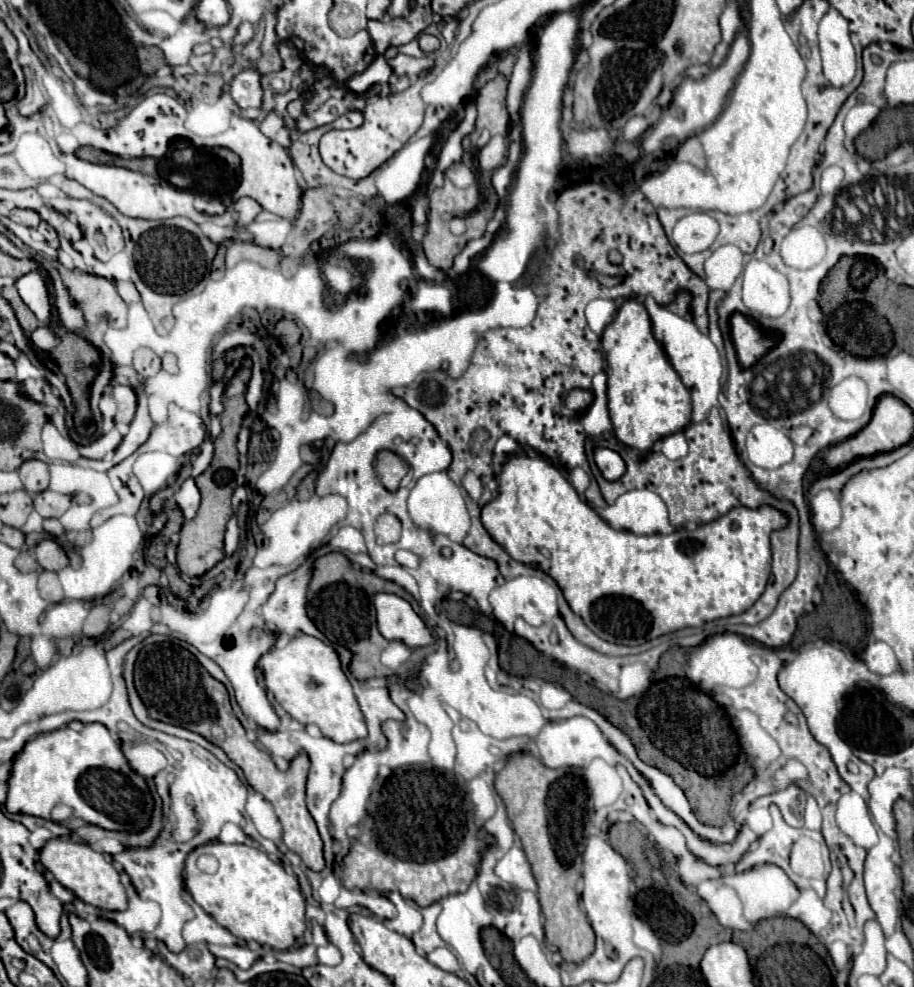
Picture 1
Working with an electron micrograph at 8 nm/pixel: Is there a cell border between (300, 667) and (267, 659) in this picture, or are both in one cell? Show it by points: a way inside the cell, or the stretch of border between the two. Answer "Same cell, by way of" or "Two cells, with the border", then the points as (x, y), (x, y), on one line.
Same cell, by way of (283, 665)

